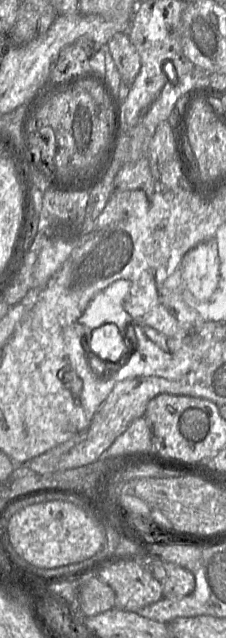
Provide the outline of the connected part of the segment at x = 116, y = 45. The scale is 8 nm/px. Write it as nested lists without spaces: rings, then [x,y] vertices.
[[[117,32],[106,45],[122,79],[131,85],[141,69],[140,55],[125,32]]]

